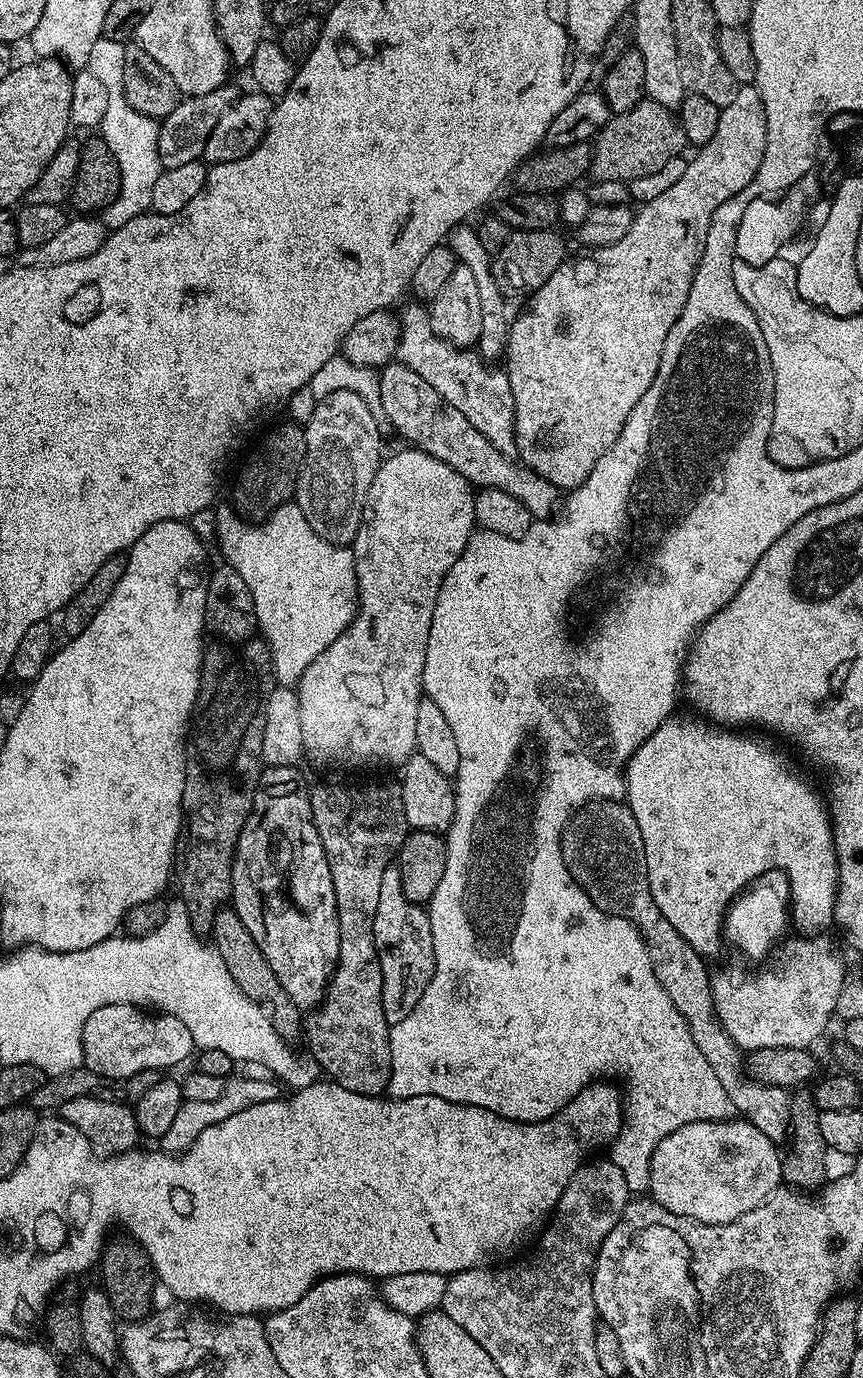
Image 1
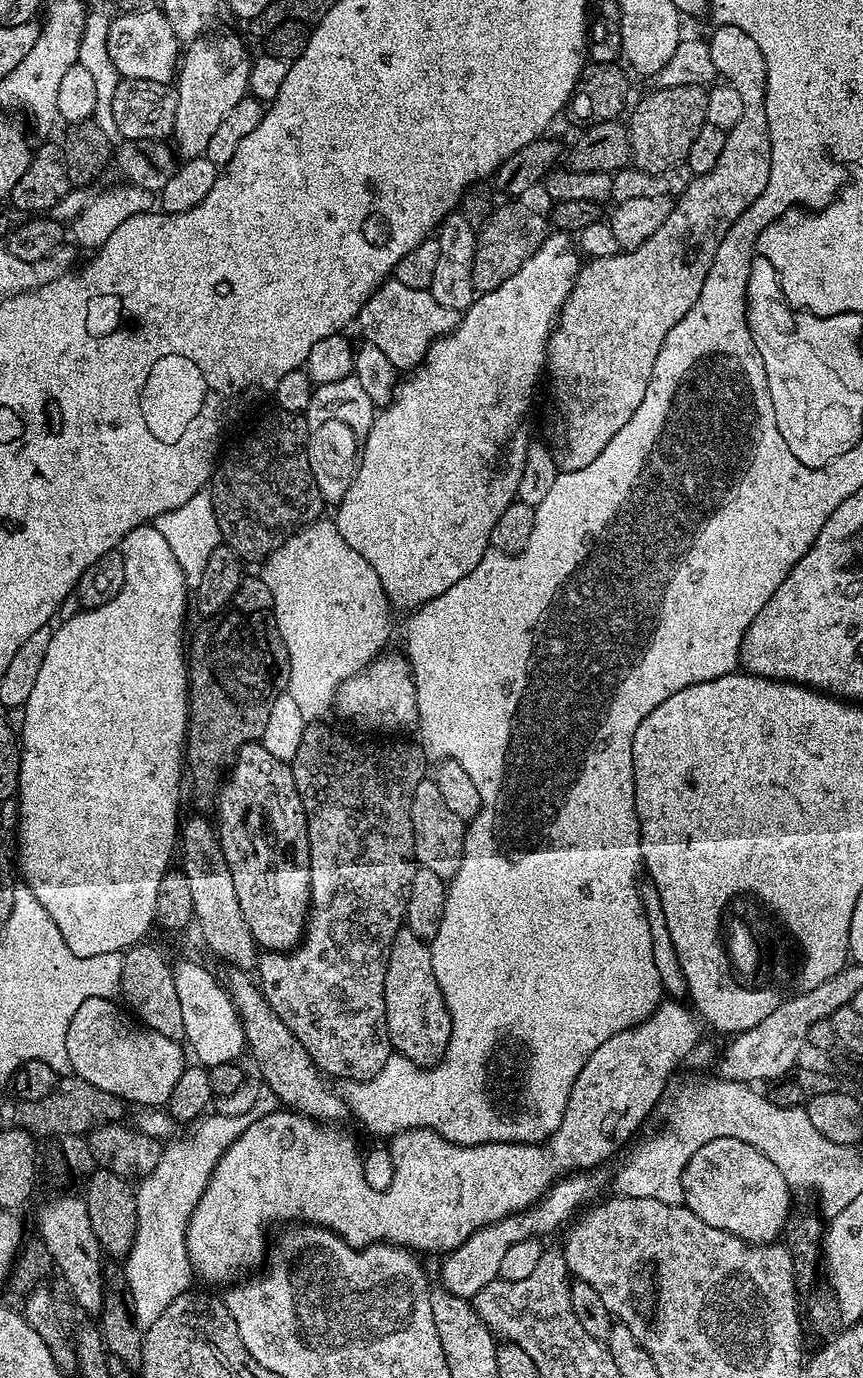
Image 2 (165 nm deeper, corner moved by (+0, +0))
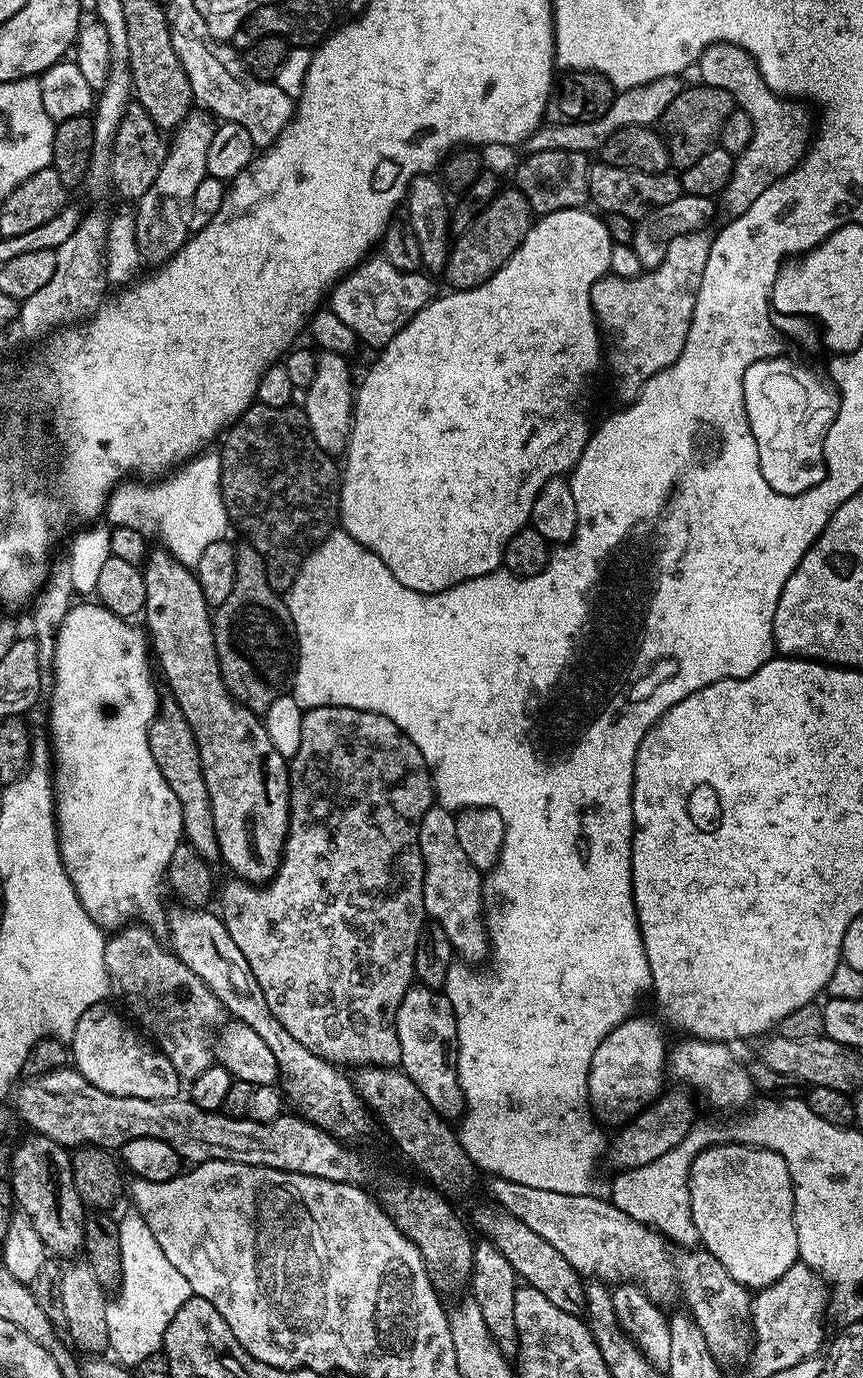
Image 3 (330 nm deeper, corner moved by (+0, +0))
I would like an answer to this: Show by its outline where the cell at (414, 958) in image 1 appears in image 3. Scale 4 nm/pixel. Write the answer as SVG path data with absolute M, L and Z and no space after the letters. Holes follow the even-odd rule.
M408 988L398 1006L396 1033L400 1047L399 1067L414 1082L414 1086L426 1094L426 1102L434 1106L438 1115L459 1117L464 1111L464 1095L458 1082L456 1065L456 1011L452 1009L448 997L434 988Z

